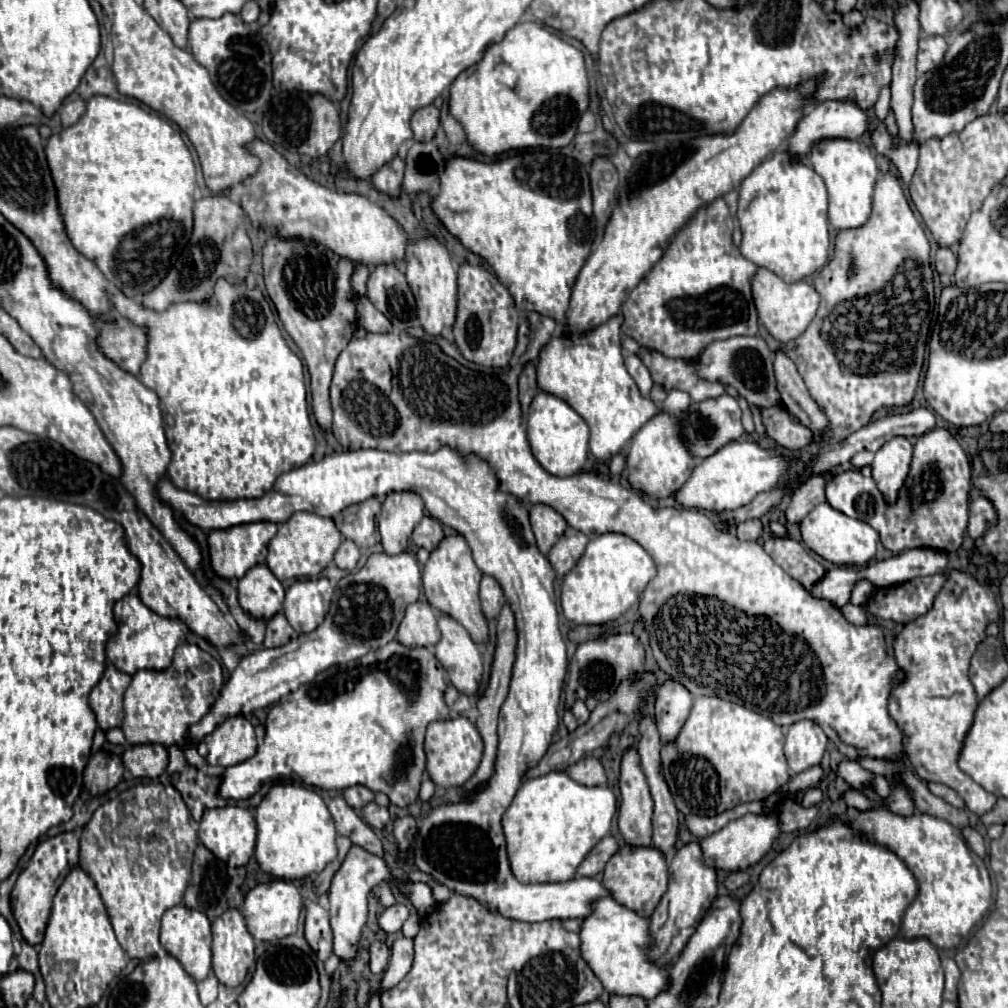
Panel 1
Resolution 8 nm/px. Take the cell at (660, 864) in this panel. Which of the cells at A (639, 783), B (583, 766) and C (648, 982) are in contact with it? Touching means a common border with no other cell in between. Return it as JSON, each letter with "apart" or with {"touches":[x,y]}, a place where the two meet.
{"A":{"touches":[636,846]},"B":"apart","C":{"touches":[627,907]}}

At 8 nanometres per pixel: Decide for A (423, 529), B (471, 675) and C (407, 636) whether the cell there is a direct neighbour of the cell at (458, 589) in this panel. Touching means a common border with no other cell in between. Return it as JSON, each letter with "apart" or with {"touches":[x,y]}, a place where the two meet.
{"A":{"touches":[439,542]},"B":{"touches":[463,627]},"C":{"touches":[431,605]}}

